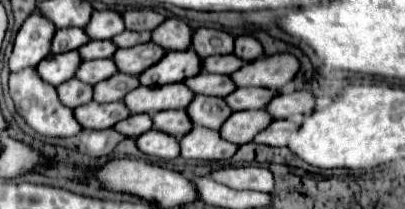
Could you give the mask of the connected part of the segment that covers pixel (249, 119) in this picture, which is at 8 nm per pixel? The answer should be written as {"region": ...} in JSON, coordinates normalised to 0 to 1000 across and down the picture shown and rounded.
{"region":[[[580,531],[541,617],[546,656],[580,694],[605,694],[620,684],[649,617],[664,608],[674,560],[654,531]]]}

